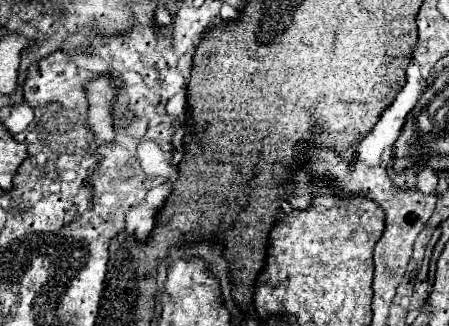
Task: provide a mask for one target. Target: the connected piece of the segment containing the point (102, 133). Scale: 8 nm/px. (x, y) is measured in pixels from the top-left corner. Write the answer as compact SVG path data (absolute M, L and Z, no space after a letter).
M98 77L92 83L88 83L86 89L88 89L88 103L90 103L88 127L98 139L112 141L114 127L110 115L110 101L116 95L116 85L112 83L110 77Z

